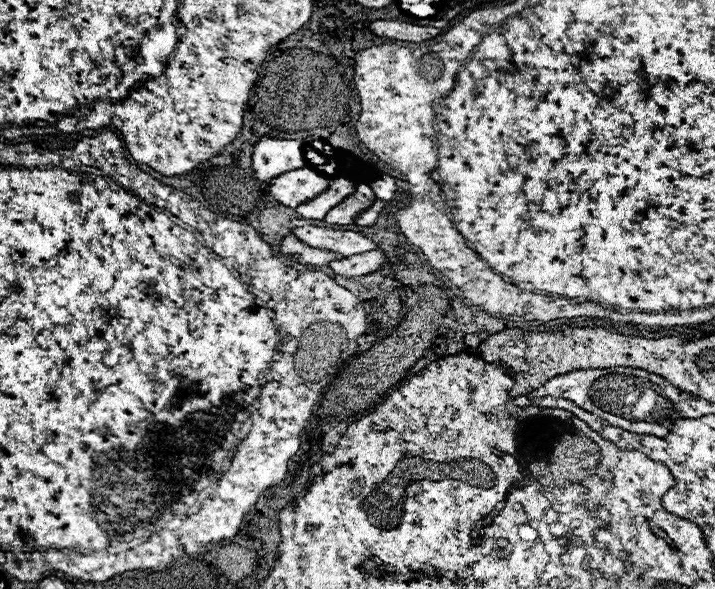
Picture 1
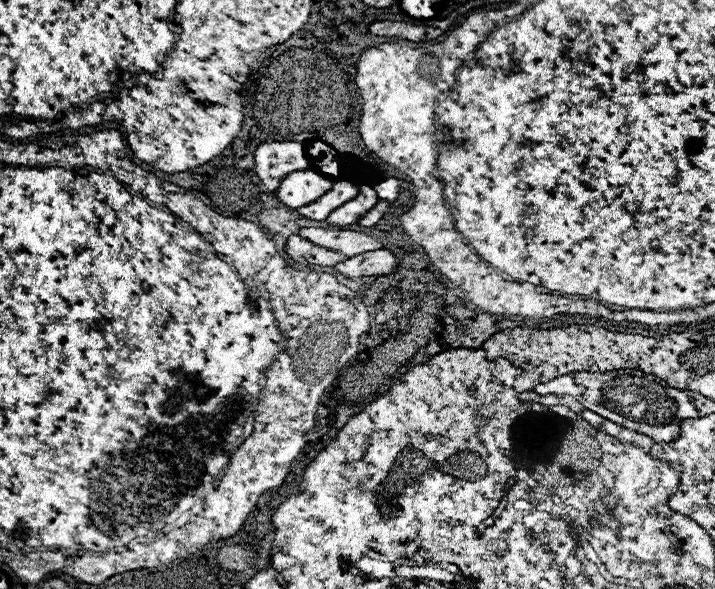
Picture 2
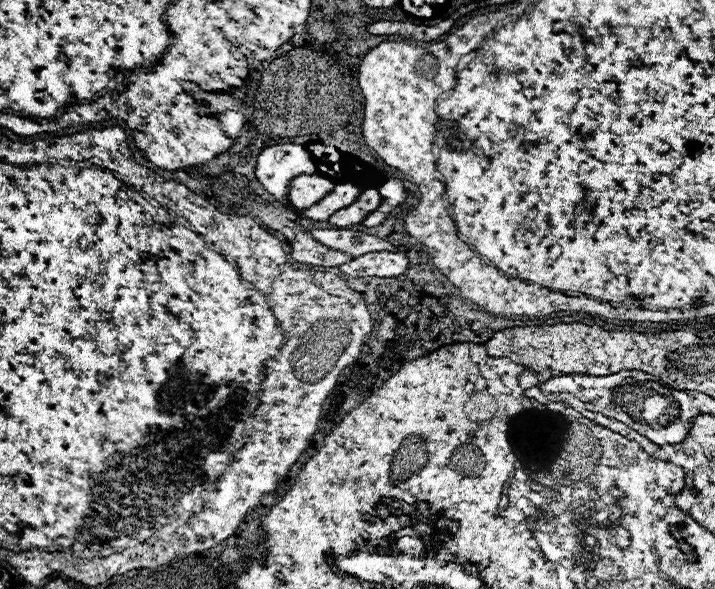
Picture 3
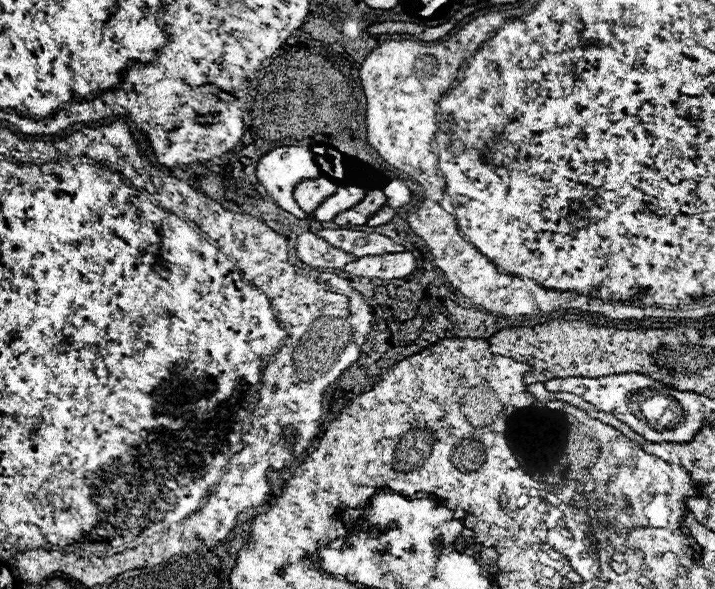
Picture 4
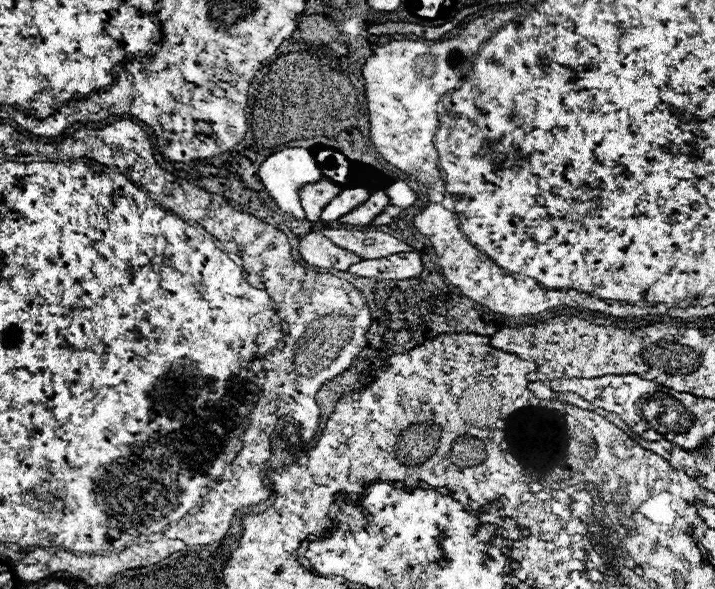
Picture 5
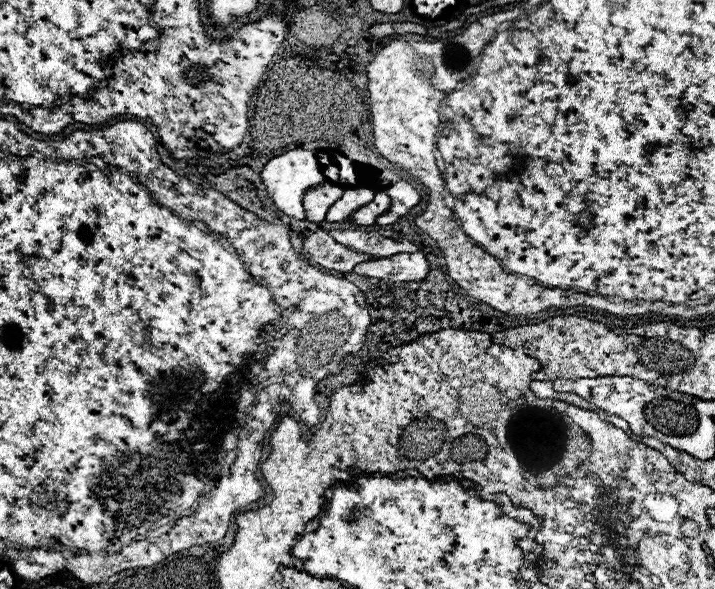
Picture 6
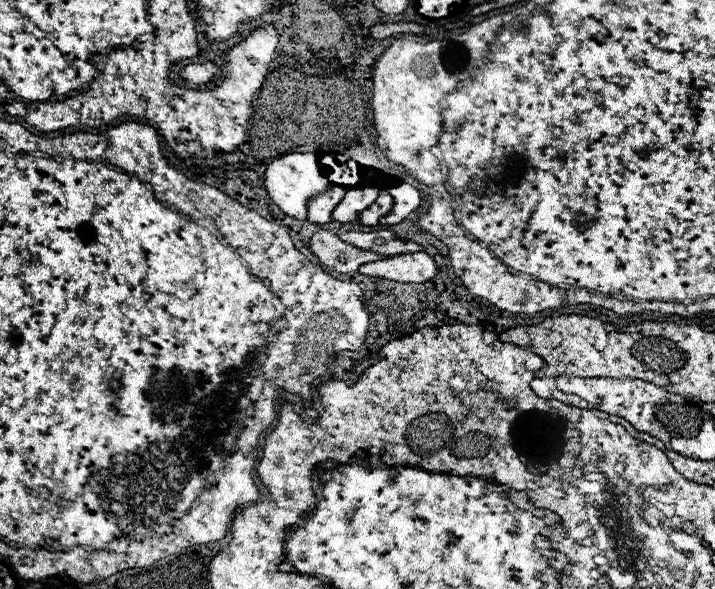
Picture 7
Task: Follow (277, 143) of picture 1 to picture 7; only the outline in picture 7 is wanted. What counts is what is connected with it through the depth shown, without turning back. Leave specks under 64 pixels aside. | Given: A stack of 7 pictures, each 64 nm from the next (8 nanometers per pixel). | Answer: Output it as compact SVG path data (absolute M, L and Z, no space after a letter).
M294 152L286 154L282 158L276 158L274 162L268 164L264 172L264 186L268 190L268 196L274 200L274 204L290 218L296 220L306 220L306 208L310 196L316 196L318 192L324 192L324 188L330 186L330 180L320 170L318 156L312 152Z

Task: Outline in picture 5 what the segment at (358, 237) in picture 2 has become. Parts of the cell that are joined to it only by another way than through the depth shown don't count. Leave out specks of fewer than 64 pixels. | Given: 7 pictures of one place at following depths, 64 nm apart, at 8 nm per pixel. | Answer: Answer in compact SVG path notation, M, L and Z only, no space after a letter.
M324 228L322 234L328 236L340 248L358 254L360 258L378 258L378 256L390 256L390 254L412 250L412 246L408 246L404 242L398 242L394 236L384 234L384 232Z

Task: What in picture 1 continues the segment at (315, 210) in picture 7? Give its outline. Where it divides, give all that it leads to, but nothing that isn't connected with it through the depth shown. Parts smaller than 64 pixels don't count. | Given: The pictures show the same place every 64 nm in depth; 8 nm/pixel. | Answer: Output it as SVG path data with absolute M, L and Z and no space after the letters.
M300 168L294 172L286 172L282 176L276 176L268 186L268 194L278 200L280 204L288 208L296 208L298 204L318 196L318 192L324 192L328 184L328 178L318 174L312 168Z

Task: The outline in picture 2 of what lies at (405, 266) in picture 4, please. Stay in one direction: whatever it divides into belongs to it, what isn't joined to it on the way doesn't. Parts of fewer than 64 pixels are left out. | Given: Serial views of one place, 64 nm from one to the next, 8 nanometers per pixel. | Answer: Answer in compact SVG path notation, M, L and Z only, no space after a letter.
M374 250L374 252L364 252L358 256L352 256L344 262L334 264L334 270L344 274L346 278L362 278L362 276L386 276L394 272L396 268L396 258L388 250Z

